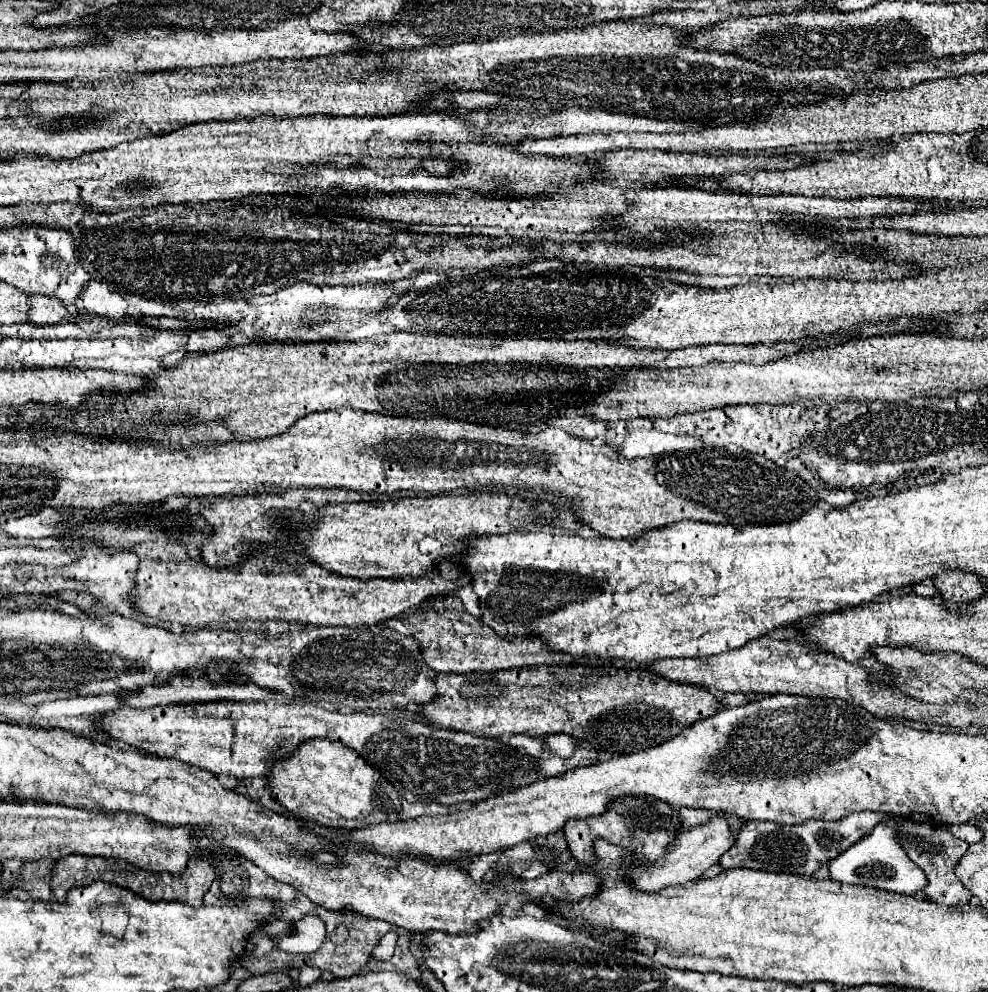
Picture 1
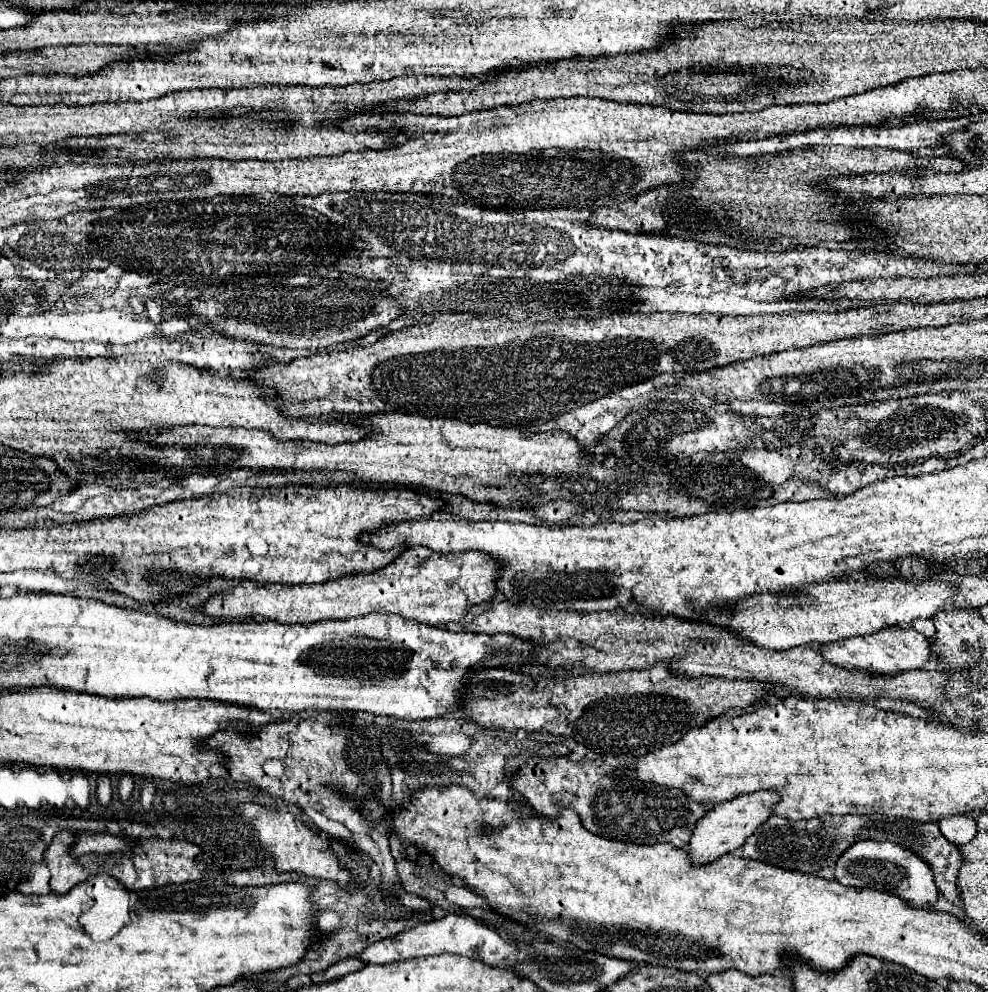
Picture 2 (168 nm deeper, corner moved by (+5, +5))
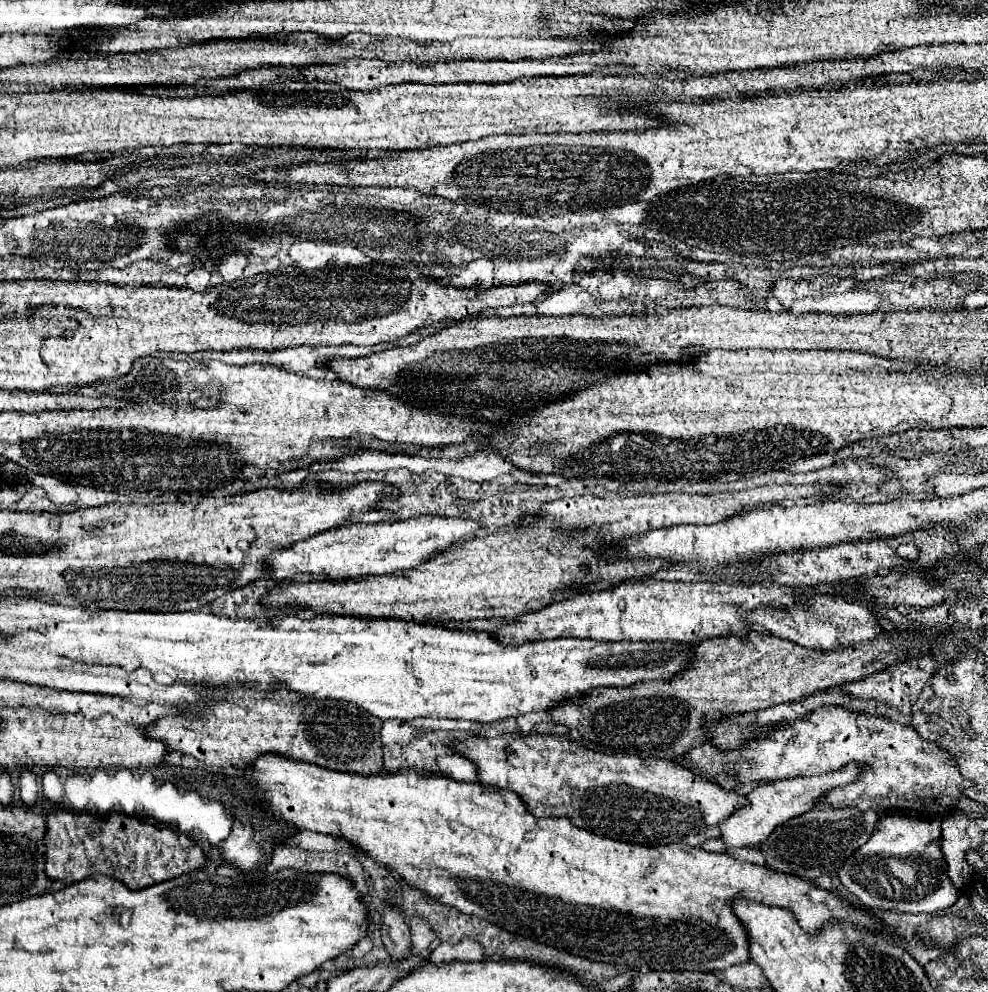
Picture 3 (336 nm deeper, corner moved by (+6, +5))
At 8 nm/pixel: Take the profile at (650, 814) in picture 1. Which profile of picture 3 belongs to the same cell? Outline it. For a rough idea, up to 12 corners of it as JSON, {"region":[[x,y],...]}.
{"region":[[563,735],[451,749],[535,817],[637,845],[719,839],[747,805],[669,759]]}

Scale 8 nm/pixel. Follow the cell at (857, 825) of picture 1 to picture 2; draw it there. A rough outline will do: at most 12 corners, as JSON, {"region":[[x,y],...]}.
{"region":[[772,815],[740,855],[814,875],[860,839],[892,841],[959,903],[958,847],[936,821]]}

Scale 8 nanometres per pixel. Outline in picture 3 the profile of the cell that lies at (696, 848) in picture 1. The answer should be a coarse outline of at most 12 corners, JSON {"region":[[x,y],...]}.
{"region":[[861,765],[759,783],[721,825],[727,847],[755,847],[779,825],[857,781]]}

